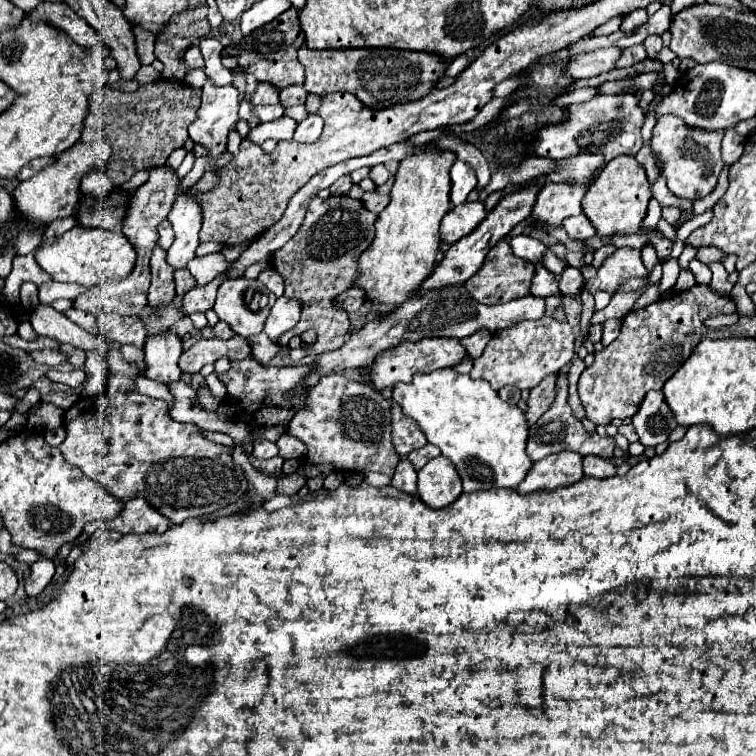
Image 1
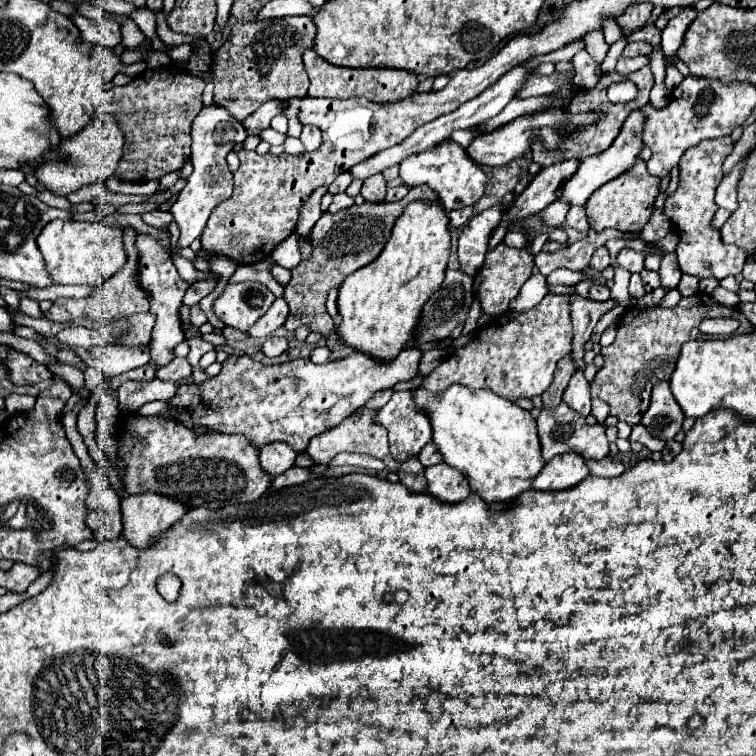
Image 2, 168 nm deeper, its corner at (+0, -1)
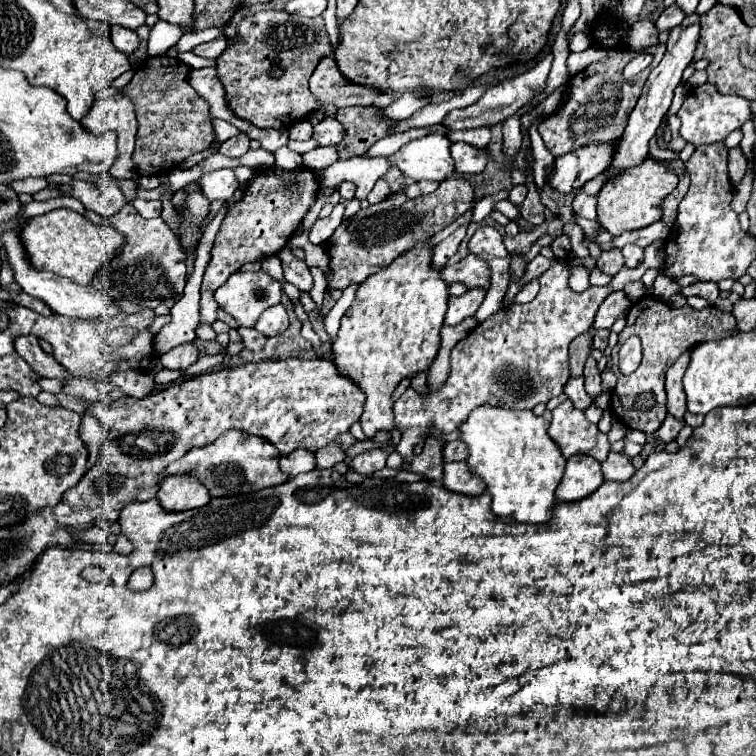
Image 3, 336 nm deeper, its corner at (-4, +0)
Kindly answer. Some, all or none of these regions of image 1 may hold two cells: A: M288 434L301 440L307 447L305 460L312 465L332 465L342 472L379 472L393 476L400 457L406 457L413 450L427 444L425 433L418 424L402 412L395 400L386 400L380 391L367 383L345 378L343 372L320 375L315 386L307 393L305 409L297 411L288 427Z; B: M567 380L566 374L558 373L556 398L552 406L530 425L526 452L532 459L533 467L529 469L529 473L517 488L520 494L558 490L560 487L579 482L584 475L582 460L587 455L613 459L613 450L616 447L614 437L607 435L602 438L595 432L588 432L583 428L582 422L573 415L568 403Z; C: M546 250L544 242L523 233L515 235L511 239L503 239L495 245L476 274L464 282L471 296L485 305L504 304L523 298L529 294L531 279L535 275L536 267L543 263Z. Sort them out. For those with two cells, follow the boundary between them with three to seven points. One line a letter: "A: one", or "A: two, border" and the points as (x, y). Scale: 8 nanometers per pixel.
A: two, border (390, 401), (391, 445), (399, 457)
B: two, border (583, 456), (576, 451), (562, 450), (543, 456), (533, 463)
C: two, border (508, 239), (507, 241), (515, 254), (531, 261), (536, 266)

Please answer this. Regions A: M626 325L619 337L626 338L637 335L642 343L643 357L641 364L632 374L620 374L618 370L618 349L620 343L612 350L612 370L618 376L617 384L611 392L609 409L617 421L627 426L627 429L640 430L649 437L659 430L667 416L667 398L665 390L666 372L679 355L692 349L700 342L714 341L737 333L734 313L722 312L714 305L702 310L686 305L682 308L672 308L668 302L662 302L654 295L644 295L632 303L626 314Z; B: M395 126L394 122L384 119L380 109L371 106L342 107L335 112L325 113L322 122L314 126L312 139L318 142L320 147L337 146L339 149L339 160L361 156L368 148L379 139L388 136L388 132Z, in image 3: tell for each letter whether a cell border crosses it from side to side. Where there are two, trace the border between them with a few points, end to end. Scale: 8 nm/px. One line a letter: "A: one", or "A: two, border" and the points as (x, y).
A: one
B: two, border (335, 112), (335, 116), (345, 130), (345, 136), (336, 145)

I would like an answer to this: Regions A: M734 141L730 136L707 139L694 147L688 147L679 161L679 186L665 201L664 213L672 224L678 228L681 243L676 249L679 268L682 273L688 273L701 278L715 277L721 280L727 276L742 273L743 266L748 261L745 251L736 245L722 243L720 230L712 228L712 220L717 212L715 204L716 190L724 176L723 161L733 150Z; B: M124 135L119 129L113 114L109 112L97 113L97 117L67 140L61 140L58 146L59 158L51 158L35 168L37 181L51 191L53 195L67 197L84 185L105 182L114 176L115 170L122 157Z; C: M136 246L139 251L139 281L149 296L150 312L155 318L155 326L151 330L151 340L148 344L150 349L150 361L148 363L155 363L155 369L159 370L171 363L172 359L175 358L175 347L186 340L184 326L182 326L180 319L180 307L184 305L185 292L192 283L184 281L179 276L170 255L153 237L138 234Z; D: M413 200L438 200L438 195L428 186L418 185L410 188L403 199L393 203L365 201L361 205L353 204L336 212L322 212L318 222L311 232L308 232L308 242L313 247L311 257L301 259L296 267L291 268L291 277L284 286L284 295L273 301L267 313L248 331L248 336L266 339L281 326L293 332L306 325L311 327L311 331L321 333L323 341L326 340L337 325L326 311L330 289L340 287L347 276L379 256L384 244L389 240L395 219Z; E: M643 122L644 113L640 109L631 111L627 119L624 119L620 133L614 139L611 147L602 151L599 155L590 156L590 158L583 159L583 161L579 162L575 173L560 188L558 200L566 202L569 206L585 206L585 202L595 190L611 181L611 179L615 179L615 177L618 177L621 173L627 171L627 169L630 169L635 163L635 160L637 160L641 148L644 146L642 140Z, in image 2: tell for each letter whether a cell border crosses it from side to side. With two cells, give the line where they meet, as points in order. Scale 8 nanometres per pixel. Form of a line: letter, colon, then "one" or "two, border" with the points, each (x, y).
A: one
B: one
C: one
D: two, border (283, 296), (288, 307), (288, 314), (283, 325)
E: one

